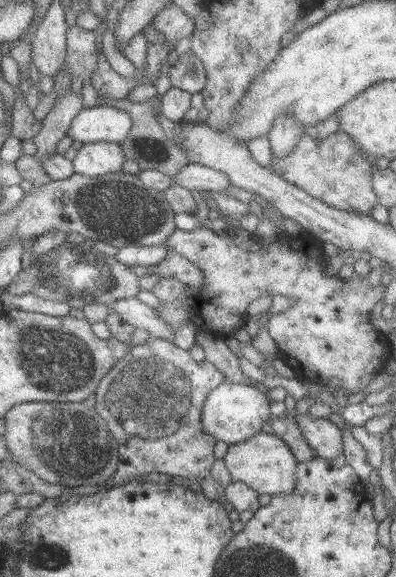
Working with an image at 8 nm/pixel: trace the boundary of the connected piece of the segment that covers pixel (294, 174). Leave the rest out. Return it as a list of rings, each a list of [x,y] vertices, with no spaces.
[[[337,131],[321,139],[304,135],[299,138],[298,143],[290,153],[281,158],[272,157],[270,168],[289,184],[303,189],[311,198],[322,200],[331,208],[368,215],[371,209],[378,203],[371,182],[372,174],[378,170],[378,167],[375,164],[367,162],[364,155],[360,153],[358,147],[353,142],[353,139],[343,132]]]

